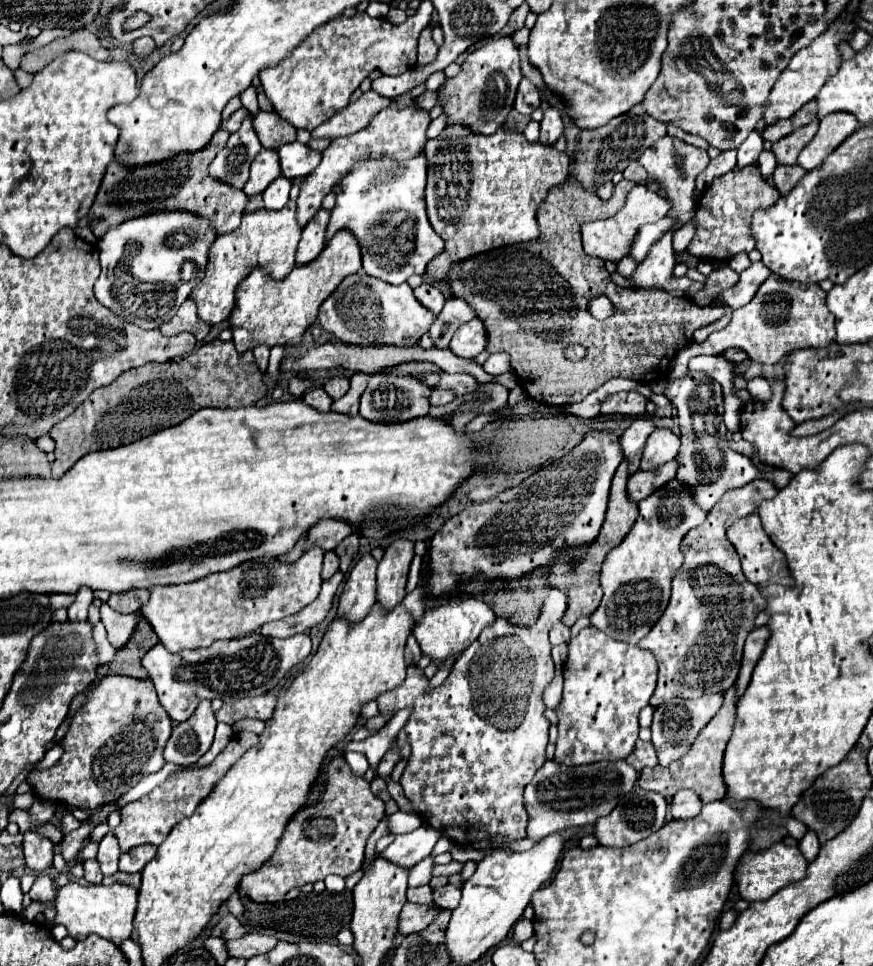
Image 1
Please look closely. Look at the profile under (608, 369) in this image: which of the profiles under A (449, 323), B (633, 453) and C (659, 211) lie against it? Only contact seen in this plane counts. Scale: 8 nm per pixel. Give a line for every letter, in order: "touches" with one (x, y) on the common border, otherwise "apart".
A: touches (468, 303)
B: apart
C: touches (599, 219)

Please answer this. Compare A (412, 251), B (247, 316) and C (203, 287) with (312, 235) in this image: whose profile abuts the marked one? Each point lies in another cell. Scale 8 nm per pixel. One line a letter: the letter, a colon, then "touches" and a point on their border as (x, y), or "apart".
A: touches (326, 227)
B: touches (313, 259)
C: touches (297, 246)

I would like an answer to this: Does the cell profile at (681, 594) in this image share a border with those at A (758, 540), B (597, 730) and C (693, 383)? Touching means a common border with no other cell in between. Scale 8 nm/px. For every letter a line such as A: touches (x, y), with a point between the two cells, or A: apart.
A: touches (737, 551)
B: touches (657, 669)
C: touches (745, 485)

